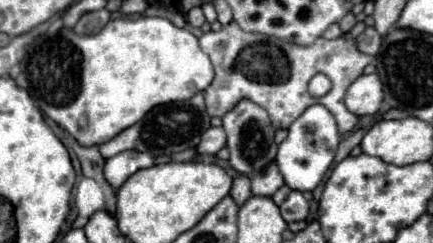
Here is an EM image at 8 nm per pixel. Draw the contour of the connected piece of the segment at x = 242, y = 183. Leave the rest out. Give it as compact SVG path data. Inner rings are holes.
M239 176L239 178L233 182L233 188L231 188L231 198L235 200L235 204L237 204L237 206L243 206L243 204L251 198L249 178L247 178L247 176Z

